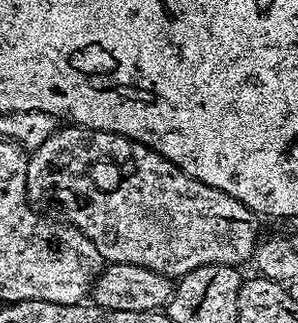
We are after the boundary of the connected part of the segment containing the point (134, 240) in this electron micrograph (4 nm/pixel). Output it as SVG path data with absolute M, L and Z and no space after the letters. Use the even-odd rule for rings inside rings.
M75 126L57 127L56 132L50 134L50 138L46 138L46 142L42 142L42 146L34 149L28 157L28 198L36 206L57 204L58 207L62 208L65 216L63 219L78 230L82 230L82 234L86 234L86 238L90 238L90 242L94 242L94 246L98 246L98 254L105 261L116 264L143 264L150 270L169 278L185 276L190 270L194 270L203 264L247 265L255 254L257 243L262 236L259 224L261 221L258 219L257 213L252 212L242 202L230 198L230 194L226 194L222 190L214 190L214 186L206 186L202 182L190 178L176 164L169 162L167 158L157 156L153 148L139 144L136 140L126 138L122 134L103 132L102 130L90 130L89 128L77 128Z

